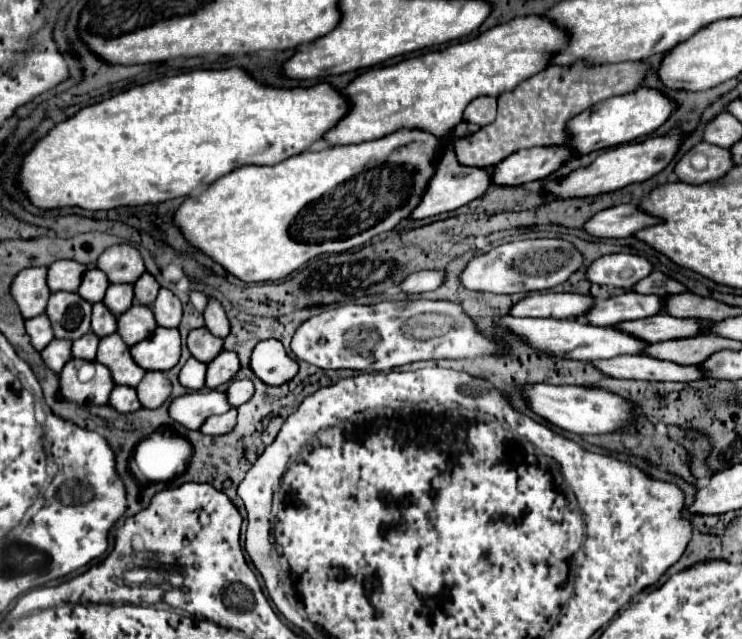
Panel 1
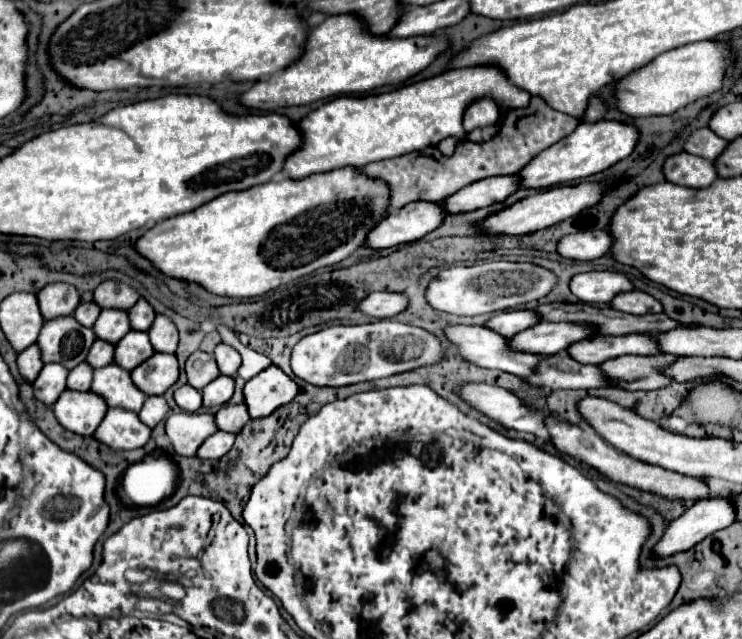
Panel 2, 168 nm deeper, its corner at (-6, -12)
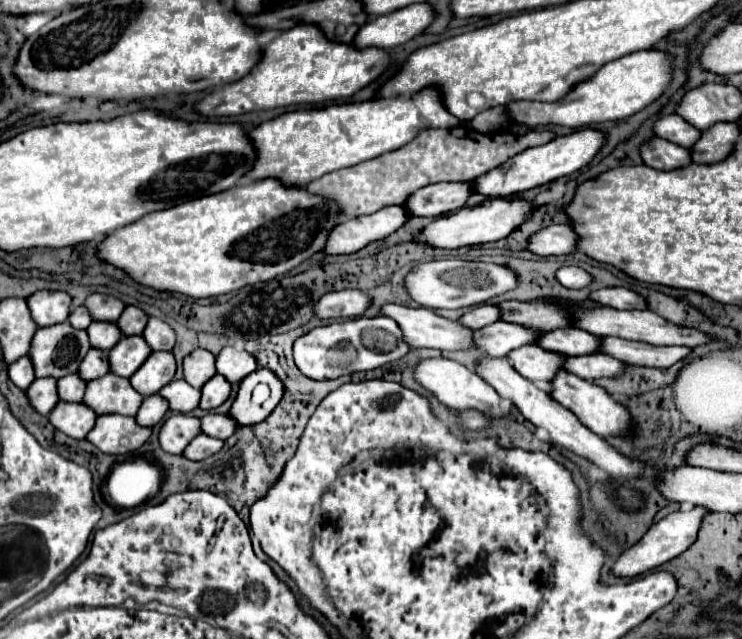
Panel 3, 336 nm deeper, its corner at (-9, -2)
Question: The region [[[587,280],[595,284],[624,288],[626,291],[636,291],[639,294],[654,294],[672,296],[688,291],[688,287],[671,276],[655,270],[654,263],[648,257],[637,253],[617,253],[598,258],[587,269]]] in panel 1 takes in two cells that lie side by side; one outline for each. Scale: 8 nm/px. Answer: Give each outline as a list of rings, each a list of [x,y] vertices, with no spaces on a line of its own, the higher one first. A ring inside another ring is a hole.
[[[617,253],[598,258],[587,269],[587,280],[595,284],[624,288],[631,291],[634,285],[655,271],[655,266],[648,257],[637,253]]]
[[[655,270],[652,274],[646,276],[638,284],[634,285],[631,291],[639,294],[654,294],[658,296],[672,296],[688,291],[688,287],[671,276],[662,273],[661,270]]]

